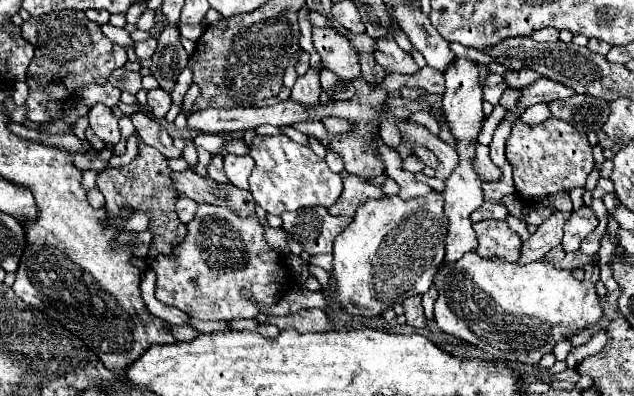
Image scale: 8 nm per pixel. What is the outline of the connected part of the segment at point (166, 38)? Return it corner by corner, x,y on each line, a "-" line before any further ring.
168,25
160,33
158,47
156,47
156,53
152,55
152,65
150,65
152,77
168,93
172,93
178,75
182,73
182,69
188,63
188,55
184,51
184,47
180,45
178,35
180,35
180,31
172,25

